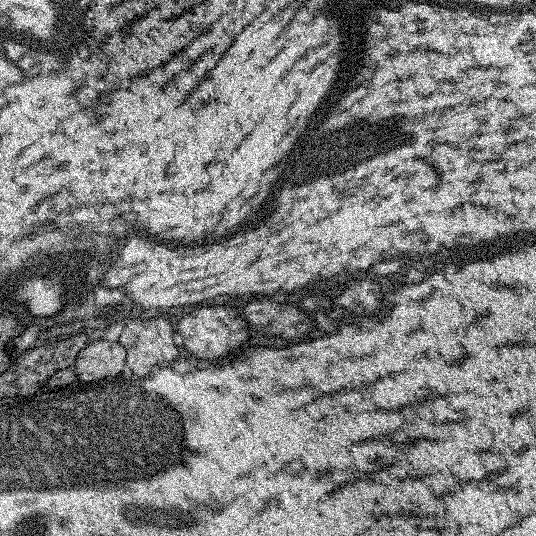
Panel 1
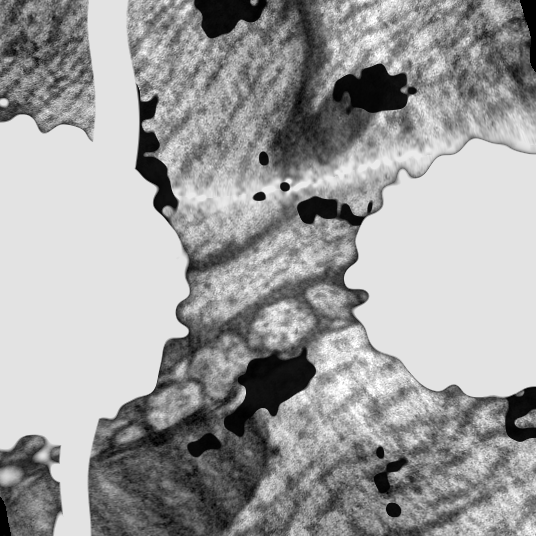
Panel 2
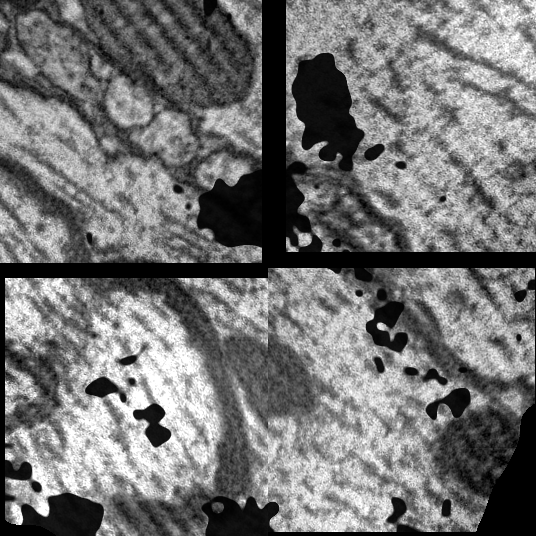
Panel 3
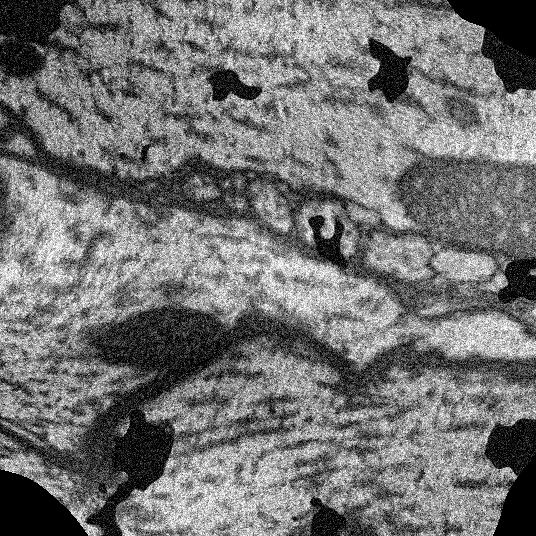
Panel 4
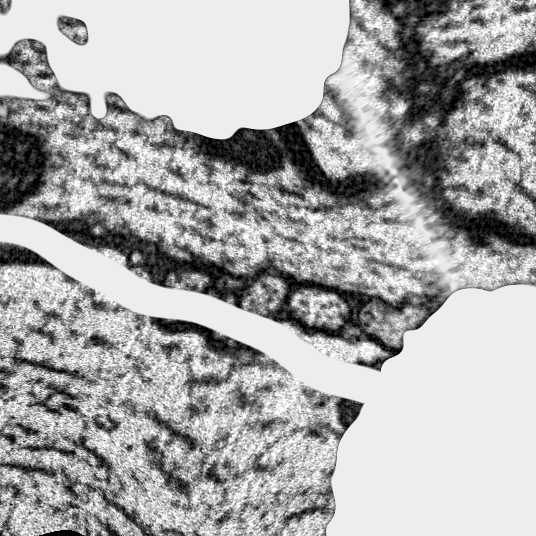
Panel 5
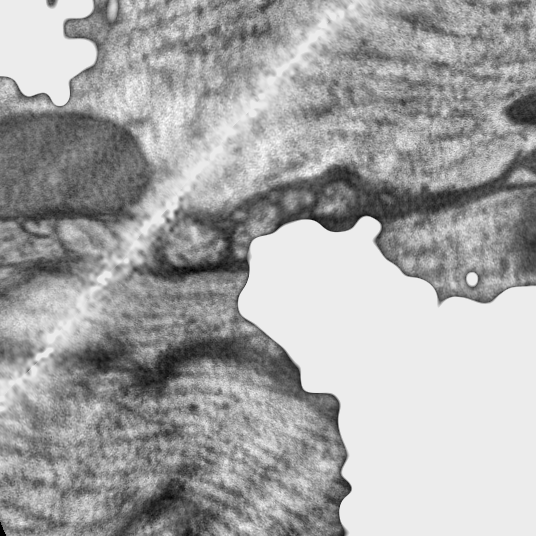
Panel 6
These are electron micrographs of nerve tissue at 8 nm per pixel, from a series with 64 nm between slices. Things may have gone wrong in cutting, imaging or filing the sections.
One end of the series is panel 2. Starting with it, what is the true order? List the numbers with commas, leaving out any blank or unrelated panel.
2, 1, 4, 6, 3, 5

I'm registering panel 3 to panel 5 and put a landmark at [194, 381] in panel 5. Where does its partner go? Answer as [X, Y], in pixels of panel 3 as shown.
[393, 172]

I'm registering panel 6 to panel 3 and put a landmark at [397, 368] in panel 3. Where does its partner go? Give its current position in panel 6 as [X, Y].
[426, 250]

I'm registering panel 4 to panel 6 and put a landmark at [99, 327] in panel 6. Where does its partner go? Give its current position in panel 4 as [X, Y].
[420, 340]

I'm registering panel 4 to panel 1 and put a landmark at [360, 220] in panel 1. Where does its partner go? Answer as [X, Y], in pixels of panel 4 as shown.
[157, 256]

